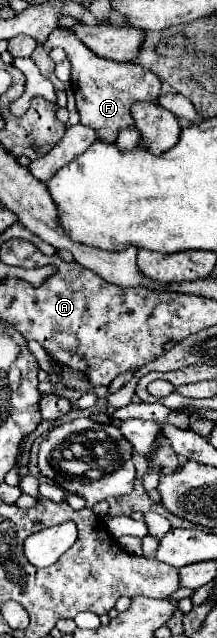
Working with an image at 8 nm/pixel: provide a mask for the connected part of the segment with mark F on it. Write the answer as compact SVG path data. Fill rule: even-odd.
M56 28L44 47L50 51L52 47L62 47L72 63L72 83L76 95L76 107L80 113L80 123L92 127L102 141L114 143L118 129L134 125L130 115L130 105L134 101L156 101L160 95L160 79L136 63L118 63L108 61L94 55L82 41L76 39L71 29Z

